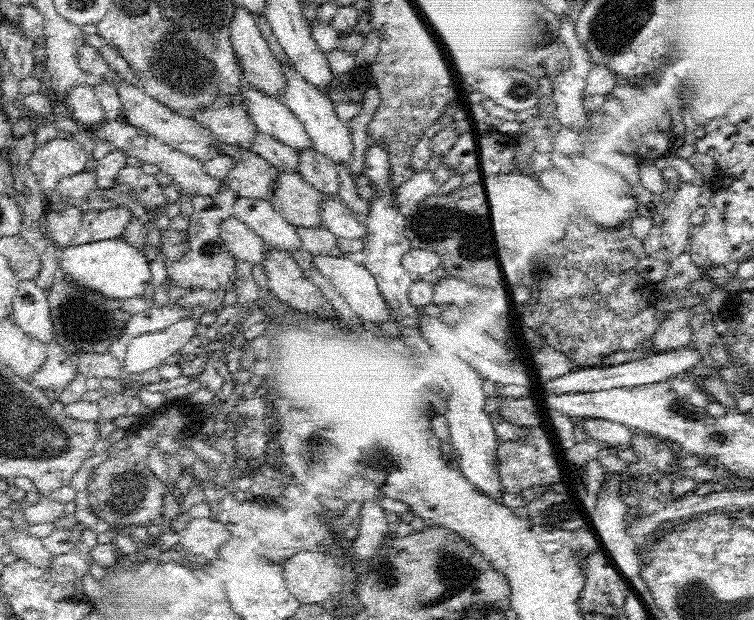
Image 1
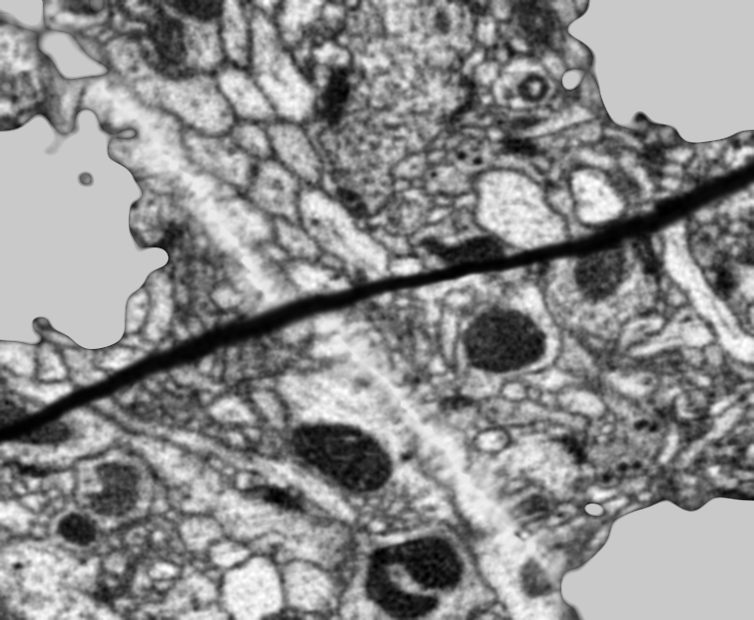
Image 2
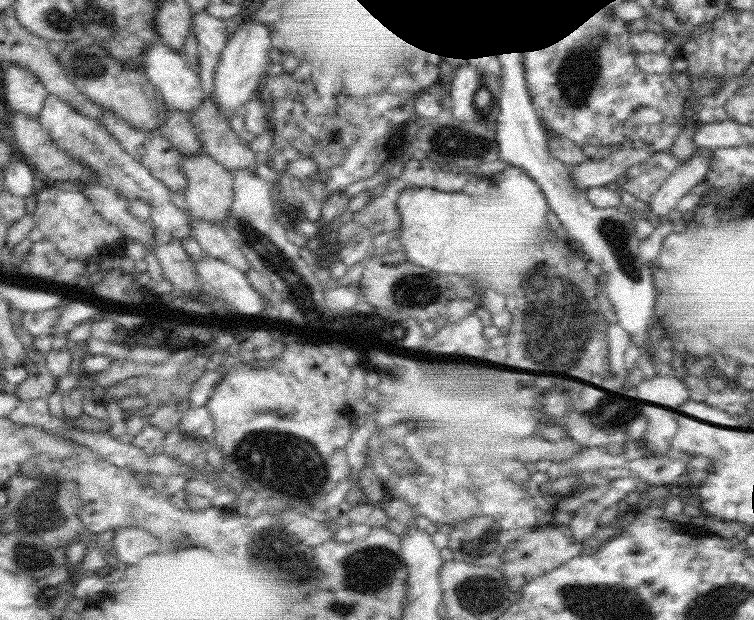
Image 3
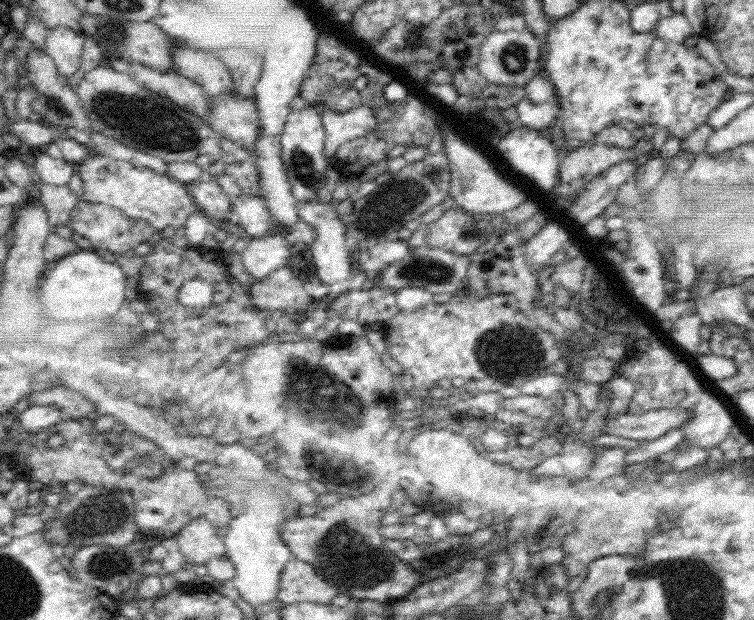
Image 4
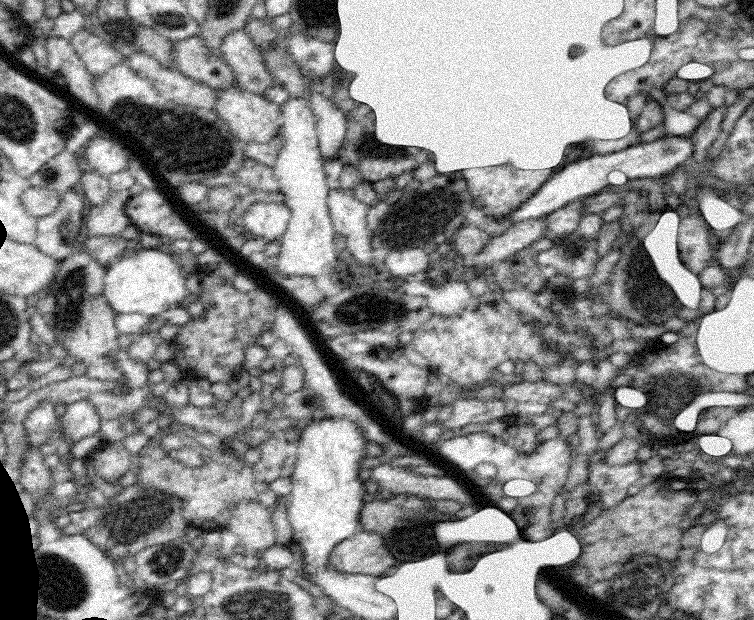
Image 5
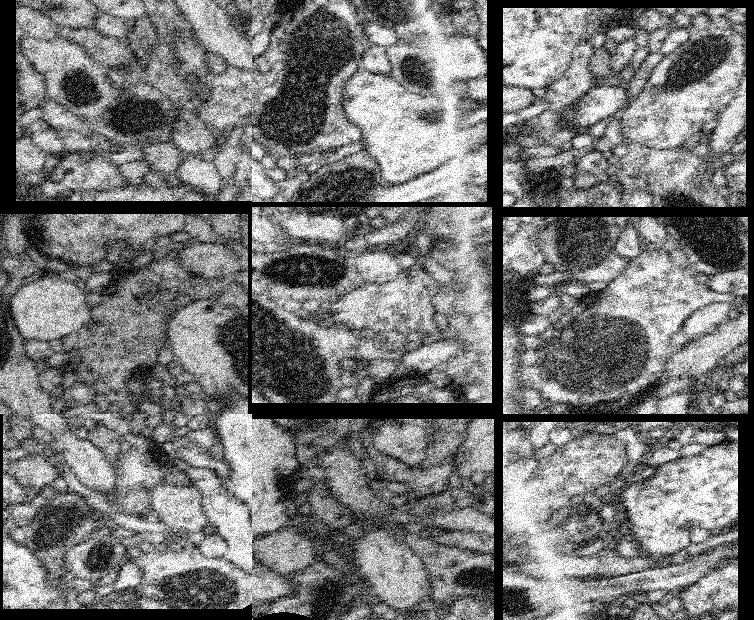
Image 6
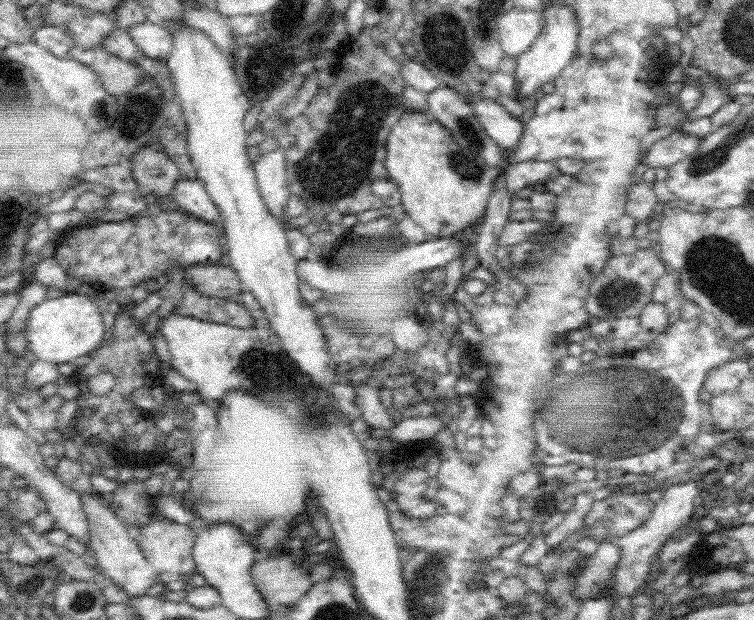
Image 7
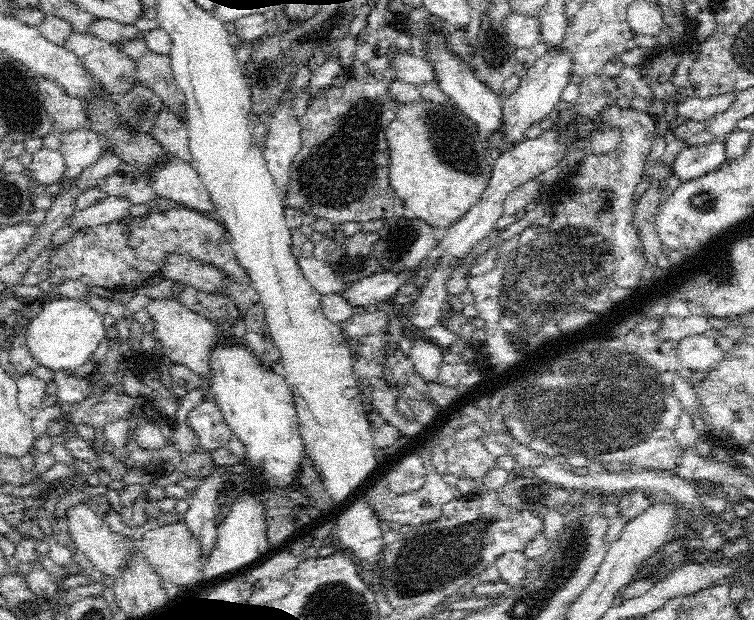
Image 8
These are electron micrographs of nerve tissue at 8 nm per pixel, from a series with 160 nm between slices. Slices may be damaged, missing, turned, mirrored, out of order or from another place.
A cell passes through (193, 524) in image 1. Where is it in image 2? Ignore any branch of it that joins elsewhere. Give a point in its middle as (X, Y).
(197, 533)

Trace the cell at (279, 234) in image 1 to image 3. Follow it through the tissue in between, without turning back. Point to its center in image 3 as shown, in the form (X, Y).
(86, 141)

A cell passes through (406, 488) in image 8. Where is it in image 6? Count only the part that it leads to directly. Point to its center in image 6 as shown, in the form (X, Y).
(403, 436)

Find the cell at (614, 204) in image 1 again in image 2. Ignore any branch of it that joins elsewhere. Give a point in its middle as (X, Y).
(597, 201)

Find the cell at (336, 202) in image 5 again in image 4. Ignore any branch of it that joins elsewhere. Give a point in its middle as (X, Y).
(329, 250)

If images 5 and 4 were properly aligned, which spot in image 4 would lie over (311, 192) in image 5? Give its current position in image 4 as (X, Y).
(282, 183)

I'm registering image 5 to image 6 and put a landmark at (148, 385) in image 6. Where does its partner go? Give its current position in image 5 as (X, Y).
(234, 371)

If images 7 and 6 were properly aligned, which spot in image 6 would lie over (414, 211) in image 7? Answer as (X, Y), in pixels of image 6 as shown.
(370, 159)

